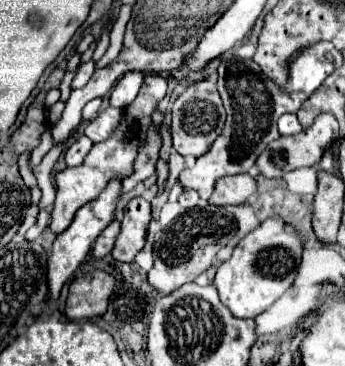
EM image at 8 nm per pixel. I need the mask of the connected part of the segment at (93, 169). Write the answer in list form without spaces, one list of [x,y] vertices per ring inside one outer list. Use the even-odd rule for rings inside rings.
[[[146,74],[142,88],[138,92],[138,98],[122,112],[122,120],[112,132],[112,136],[104,142],[98,142],[92,146],[88,156],[78,168],[66,168],[62,172],[56,172],[56,202],[52,210],[52,222],[50,230],[60,234],[64,232],[70,222],[74,220],[74,214],[88,202],[100,196],[100,192],[108,186],[112,178],[126,178],[134,172],[134,160],[138,156],[140,146],[144,144],[148,130],[152,126],[152,114],[158,108],[158,102],[166,96],[166,78],[158,74]]]

